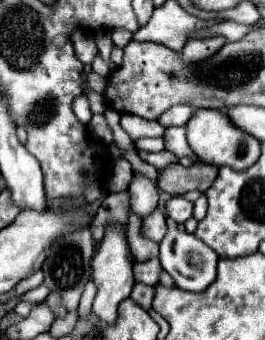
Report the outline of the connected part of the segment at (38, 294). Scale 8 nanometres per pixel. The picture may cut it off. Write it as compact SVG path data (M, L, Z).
M42 284L39 286L39 289L33 289L23 294L19 302L44 302L49 294L50 290Z

